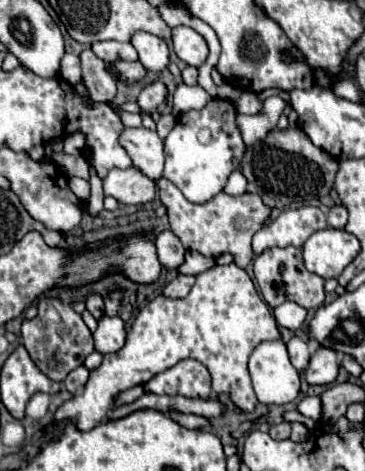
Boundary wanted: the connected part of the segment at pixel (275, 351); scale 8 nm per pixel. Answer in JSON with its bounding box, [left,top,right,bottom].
[249,340,299,406]

